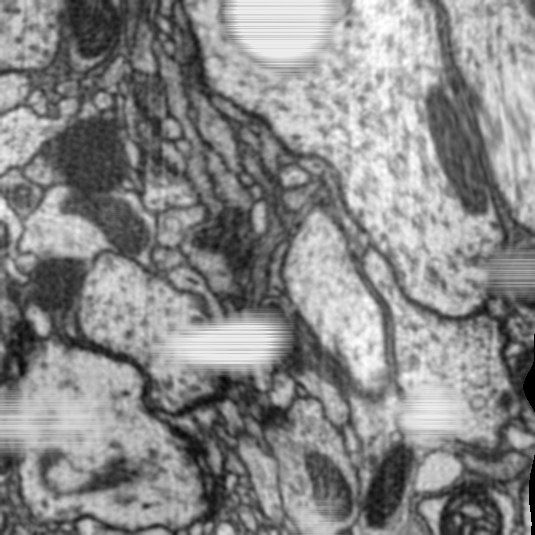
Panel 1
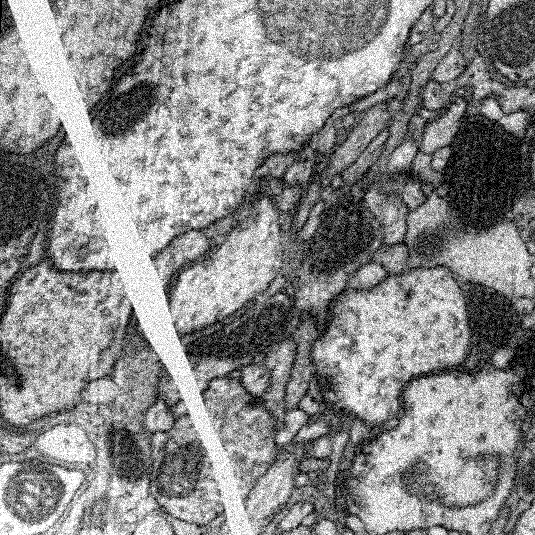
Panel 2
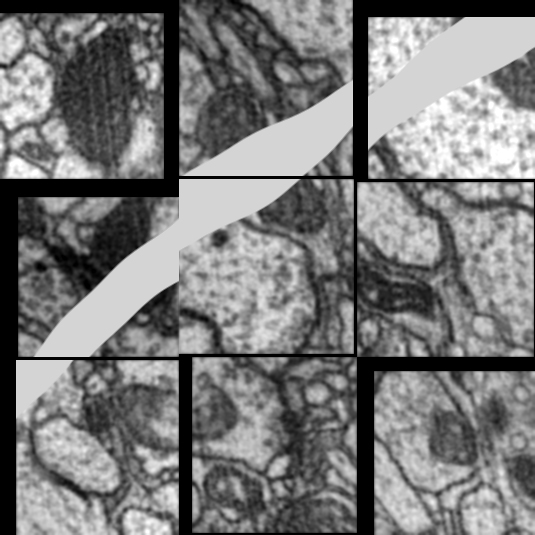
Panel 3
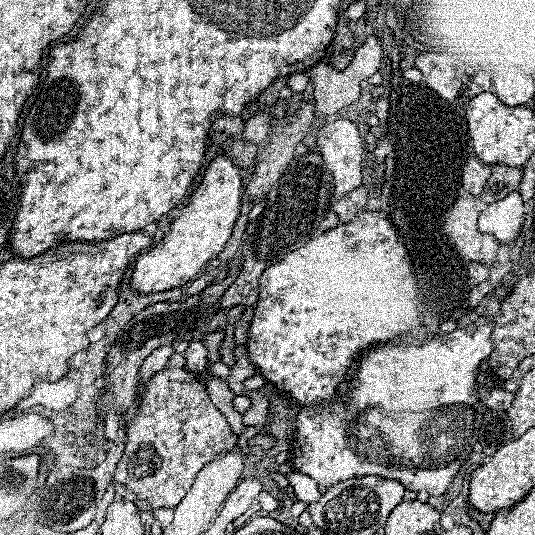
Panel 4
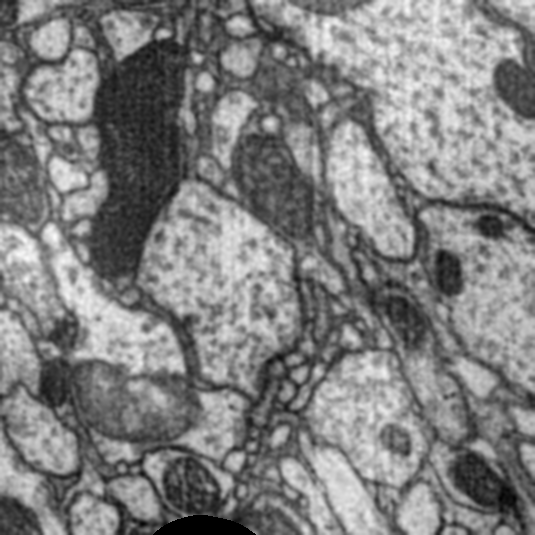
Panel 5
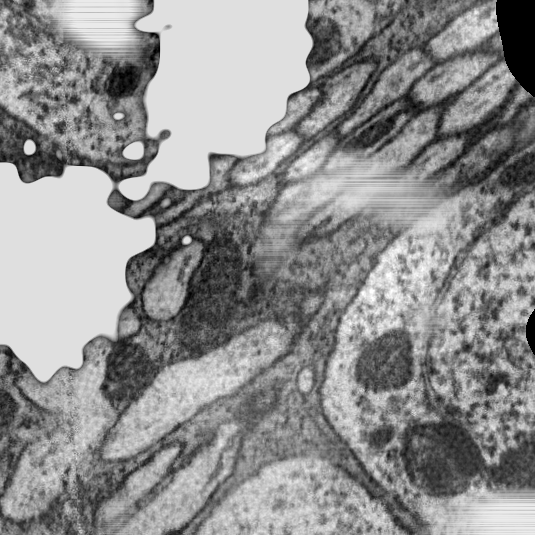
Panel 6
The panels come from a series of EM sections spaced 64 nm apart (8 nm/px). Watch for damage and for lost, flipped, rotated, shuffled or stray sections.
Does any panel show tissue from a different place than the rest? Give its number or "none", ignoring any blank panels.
6

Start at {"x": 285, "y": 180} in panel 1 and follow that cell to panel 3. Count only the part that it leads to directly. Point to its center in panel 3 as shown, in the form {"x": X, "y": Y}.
{"x": 288, "y": 75}

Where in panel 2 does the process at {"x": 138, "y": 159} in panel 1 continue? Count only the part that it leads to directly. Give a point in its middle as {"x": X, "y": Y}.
{"x": 439, "y": 159}

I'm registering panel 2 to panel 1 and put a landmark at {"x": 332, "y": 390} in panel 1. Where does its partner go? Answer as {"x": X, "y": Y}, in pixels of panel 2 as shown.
{"x": 206, "y": 363}

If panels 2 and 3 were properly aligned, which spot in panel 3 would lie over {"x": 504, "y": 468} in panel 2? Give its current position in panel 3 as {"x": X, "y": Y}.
{"x": 126, "y": 406}

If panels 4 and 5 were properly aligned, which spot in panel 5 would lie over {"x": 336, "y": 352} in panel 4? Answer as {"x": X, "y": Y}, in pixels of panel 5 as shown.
{"x": 207, "y": 322}

